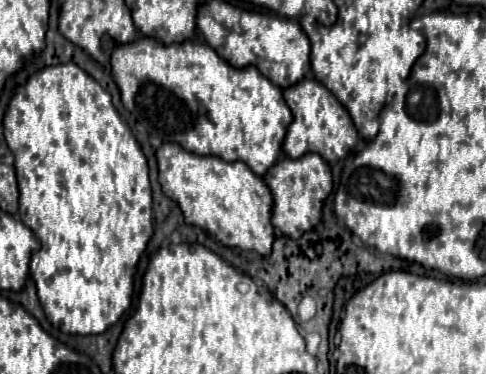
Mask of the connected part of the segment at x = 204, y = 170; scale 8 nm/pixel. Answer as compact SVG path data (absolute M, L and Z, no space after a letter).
M162 143L156 151L156 159L158 159L158 181L162 185L162 191L180 205L186 217L186 223L202 227L204 231L208 231L212 237L216 237L220 243L228 247L256 251L258 255L270 253L272 243L274 243L274 229L270 223L270 215L272 215L270 189L266 187L264 179L252 173L244 161L228 163L214 155L204 157L204 155L188 153L178 143Z

